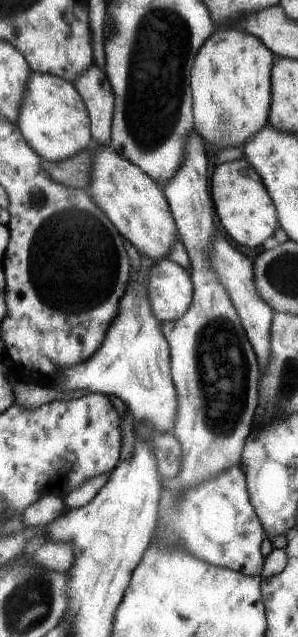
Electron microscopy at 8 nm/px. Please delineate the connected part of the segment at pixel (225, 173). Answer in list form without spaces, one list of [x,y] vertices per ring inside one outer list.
[[[246,157],[216,165],[211,179],[210,193],[212,193],[214,209],[216,209],[216,215],[220,217],[220,225],[224,227],[230,239],[242,247],[256,249],[268,237],[275,234],[279,221],[274,201],[262,181],[262,177],[246,161]]]

